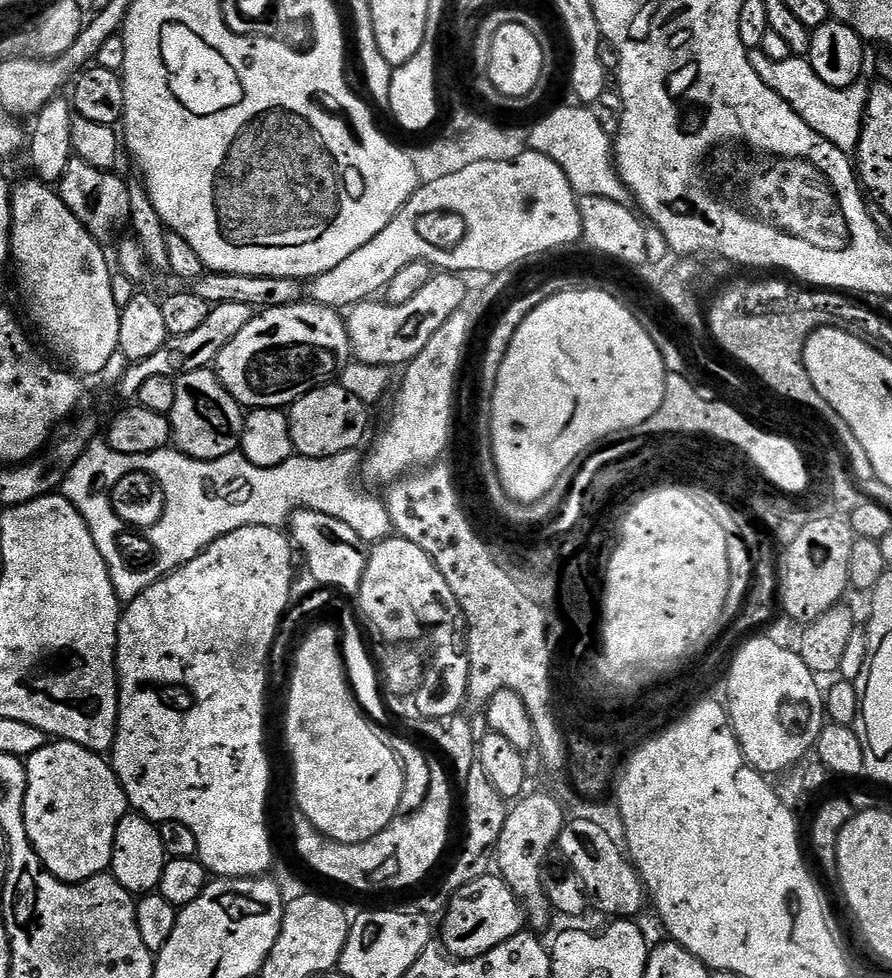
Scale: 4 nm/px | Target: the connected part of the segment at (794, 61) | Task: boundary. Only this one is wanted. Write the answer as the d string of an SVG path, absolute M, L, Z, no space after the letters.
M751 49L748 57L754 72L762 78L764 85L770 86L787 104L794 109L803 122L809 125L812 132L820 134L838 146L843 153L853 155L861 138L861 126L864 124L865 107L868 105L869 85L856 81L848 88L826 86L807 57L792 57L776 62L766 57L764 51Z

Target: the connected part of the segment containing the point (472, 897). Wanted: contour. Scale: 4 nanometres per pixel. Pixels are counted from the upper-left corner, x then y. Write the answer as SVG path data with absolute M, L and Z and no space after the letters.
M485 874L472 880L466 886L460 888L459 894L453 895L444 912L444 921L438 924L438 940L447 955L457 960L473 960L514 938L518 933L525 931L526 913L520 899L512 893L510 886L498 874Z

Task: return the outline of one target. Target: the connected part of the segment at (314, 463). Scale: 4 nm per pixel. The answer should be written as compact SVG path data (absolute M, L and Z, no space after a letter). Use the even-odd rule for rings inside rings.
M97 438L89 442L88 449L82 454L82 458L78 458L78 462L72 467L68 477L64 479L62 494L82 514L82 518L86 522L86 526L90 530L90 534L94 538L94 542L106 562L106 566L110 570L110 578L114 582L114 590L118 594L118 598L122 602L127 602L138 598L138 594L142 594L151 584L158 583L159 580L167 576L168 573L177 571L186 562L193 560L199 552L203 552L205 548L210 547L218 538L222 538L226 534L230 534L234 530L245 528L246 526L266 526L267 528L283 529L285 525L289 523L292 513L297 512L299 508L316 510L318 514L330 514L330 518L338 518L338 522L346 522L346 526L350 526L350 530L354 530L354 534L358 534L358 538L363 540L365 545L371 546L380 540L387 540L389 536L393 535L394 529L390 522L388 508L385 507L383 499L376 498L376 500L374 500L372 497L366 496L356 489L356 476L358 480L358 473L361 471L361 468L362 456L361 453L356 450L343 452L342 454L334 454L330 458L310 458L309 456L293 454L286 462L282 462L282 466L263 468L262 466L254 466L254 462L246 459L244 453L239 450L226 454L226 458L218 458L217 460L196 460L193 456L188 456L179 450L173 450L171 447L162 448L158 452L151 452L150 454L122 454L121 452L114 451L103 439ZM142 468L148 470L148 472L152 470L152 474L156 474L156 476L164 482L164 488L168 490L168 502L170 502L170 506L168 506L168 512L166 512L166 516L164 516L164 522L154 530L154 536L152 536L152 538L154 538L154 552L116 552L116 550L114 550L114 534L116 534L116 530L118 530L118 522L116 522L116 518L112 516L112 512L110 512L110 508L108 508L110 504L114 504L114 500L106 500L102 490L104 490L104 486L110 484L110 482L112 482L112 486L114 486L114 480L118 480L124 472L128 472L128 470L130 470L130 472L136 472L136 470L142 470Z

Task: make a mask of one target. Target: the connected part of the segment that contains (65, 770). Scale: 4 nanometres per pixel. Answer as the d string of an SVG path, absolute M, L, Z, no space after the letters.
M56 740L45 744L44 748L33 756L27 757L26 767L26 834L44 867L66 884L83 884L90 878L105 875L112 866L116 827L130 812L128 799L111 763L101 753L91 752L89 748L83 748L69 740Z

